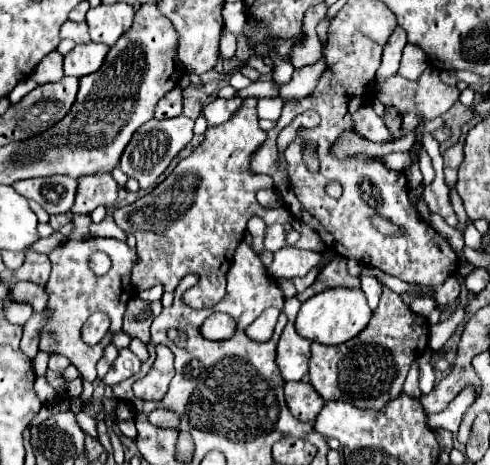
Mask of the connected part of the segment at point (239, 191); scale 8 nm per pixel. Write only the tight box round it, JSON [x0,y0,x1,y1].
[113,97,291,309]

